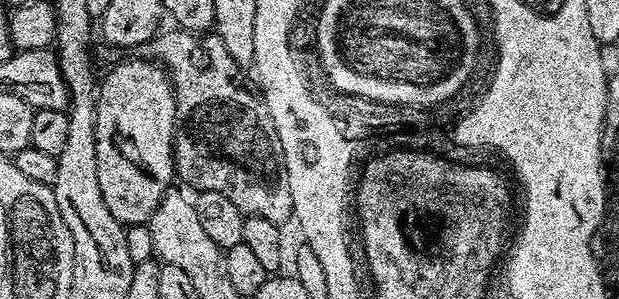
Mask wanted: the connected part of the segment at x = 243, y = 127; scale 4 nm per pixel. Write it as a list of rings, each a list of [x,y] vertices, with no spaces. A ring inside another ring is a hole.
[[[172,29],[173,31],[162,30],[153,36],[147,44],[148,54],[160,66],[164,67],[169,73],[169,79],[173,82],[173,93],[177,96],[177,134],[173,137],[173,161],[175,164],[176,174],[185,183],[190,183],[198,192],[214,190],[223,194],[241,210],[243,216],[248,217],[267,217],[267,221],[278,225],[285,225],[285,222],[294,218],[295,212],[293,202],[291,201],[291,185],[289,184],[289,173],[285,159],[281,155],[281,142],[279,141],[279,132],[275,129],[275,121],[271,121],[271,113],[265,107],[264,98],[256,90],[248,91],[245,88],[245,79],[243,68],[237,63],[235,57],[231,57],[231,53],[227,51],[227,45],[223,45],[223,41],[216,33],[198,33],[196,31],[183,31],[180,29]]]

